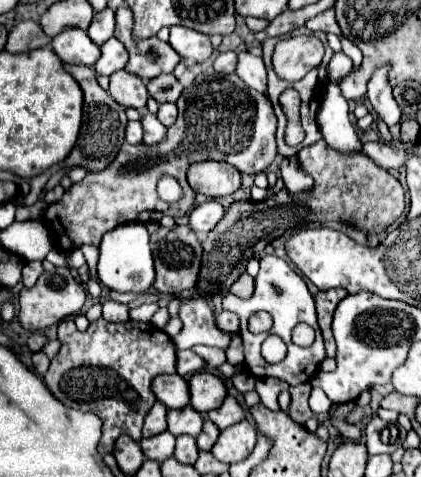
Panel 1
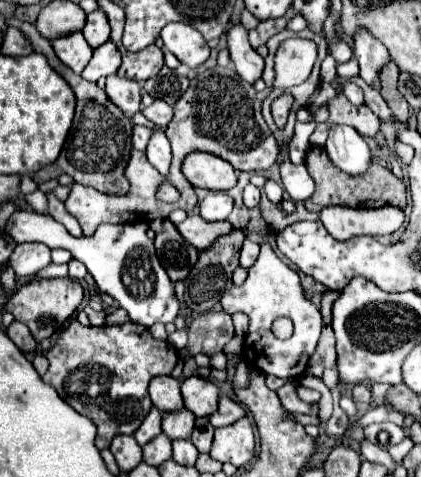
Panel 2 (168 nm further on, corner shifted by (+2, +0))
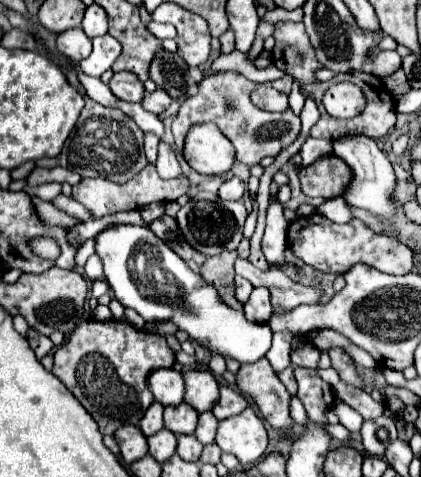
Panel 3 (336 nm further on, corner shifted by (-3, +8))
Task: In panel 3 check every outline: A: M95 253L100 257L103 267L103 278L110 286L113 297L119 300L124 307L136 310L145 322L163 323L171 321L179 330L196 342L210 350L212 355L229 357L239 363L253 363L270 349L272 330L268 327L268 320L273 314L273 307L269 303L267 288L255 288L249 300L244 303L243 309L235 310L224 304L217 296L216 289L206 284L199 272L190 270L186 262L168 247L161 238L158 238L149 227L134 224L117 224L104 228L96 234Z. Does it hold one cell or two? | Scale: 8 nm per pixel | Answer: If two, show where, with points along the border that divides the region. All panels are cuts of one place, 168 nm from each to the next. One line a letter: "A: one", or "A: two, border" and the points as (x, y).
A: two, border (242, 310), (243, 315), (251, 323), (267, 323)

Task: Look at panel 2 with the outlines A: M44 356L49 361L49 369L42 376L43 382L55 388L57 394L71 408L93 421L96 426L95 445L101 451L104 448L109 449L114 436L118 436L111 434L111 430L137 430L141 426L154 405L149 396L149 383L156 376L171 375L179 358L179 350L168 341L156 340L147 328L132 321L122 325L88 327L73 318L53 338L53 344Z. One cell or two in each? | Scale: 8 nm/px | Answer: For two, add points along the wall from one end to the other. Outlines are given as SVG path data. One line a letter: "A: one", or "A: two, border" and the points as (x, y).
A: one

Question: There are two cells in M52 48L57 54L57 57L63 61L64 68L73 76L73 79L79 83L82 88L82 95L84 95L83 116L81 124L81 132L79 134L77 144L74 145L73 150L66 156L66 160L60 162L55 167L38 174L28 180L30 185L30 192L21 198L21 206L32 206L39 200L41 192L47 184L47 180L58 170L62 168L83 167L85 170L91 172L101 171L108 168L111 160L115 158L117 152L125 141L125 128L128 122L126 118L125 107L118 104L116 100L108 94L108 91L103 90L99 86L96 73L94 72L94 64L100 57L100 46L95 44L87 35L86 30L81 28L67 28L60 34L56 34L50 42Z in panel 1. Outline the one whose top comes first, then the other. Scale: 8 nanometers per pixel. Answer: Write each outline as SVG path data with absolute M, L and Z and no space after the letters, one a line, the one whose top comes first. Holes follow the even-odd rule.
M67 28L56 34L50 42L57 57L64 64L94 67L100 57L100 46L95 44L81 28Z
M64 64L64 68L66 68L69 75L73 76L73 79L79 83L79 86L82 88L82 95L84 95L81 132L77 144L74 145L69 156L66 156L66 160L43 172L43 174L38 174L28 180L30 192L25 196L19 196L21 198L21 206L24 207L32 206L39 200L39 196L41 196L41 192L45 188L45 184L47 184L47 180L49 180L55 172L58 172L58 170L62 168L83 167L85 170L91 172L101 171L104 168L108 168L108 164L115 158L117 152L120 152L122 144L126 142L125 128L128 122L126 109L121 106L121 104L118 104L118 102L108 94L108 91L103 90L103 87L99 86L94 69L84 65L69 64Z

